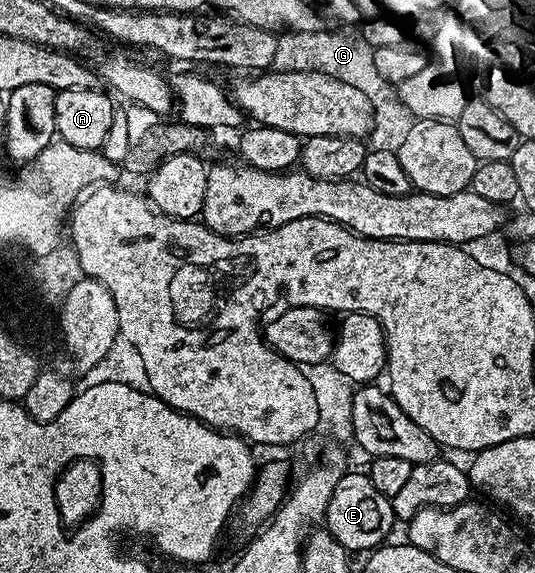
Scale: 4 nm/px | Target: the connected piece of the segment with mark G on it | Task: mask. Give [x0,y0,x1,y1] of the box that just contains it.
[271,26,414,153]

